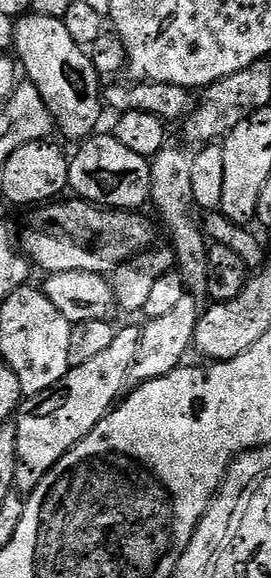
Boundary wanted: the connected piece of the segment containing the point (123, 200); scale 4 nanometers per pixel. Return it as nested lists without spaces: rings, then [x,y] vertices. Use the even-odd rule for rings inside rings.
[[[95,133],[81,144],[82,147],[70,159],[69,190],[79,199],[115,211],[138,211],[145,203],[151,202],[150,197],[150,160],[140,157],[140,153],[132,153],[125,145],[120,145],[118,138],[112,133]]]

